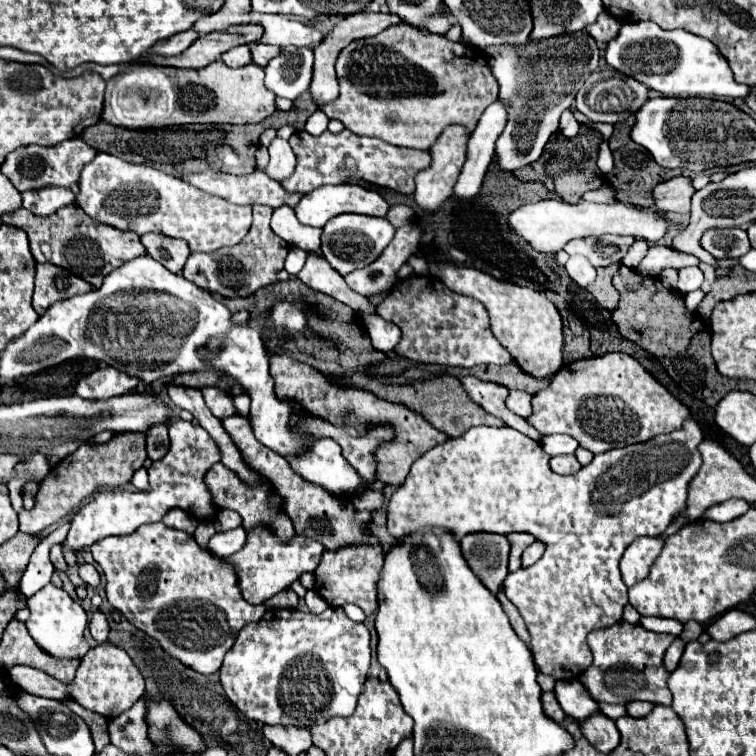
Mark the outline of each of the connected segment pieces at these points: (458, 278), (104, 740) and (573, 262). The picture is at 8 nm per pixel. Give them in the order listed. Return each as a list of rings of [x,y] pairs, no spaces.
[[[431,263],[431,275],[439,277],[451,291],[465,297],[473,297],[485,305],[485,309],[489,311],[493,335],[525,373],[543,379],[563,367],[563,321],[557,307],[545,297],[545,293],[499,281],[483,271],[469,267]]]
[[[63,699],[63,703],[87,723],[87,727],[91,731],[91,737],[93,737],[93,743],[95,743],[95,749],[101,751],[109,743],[109,735],[107,735],[107,723],[109,721],[99,713],[87,711],[85,707],[79,707],[79,703],[75,703],[73,699]]]
[[[579,255],[569,257],[565,269],[567,269],[569,277],[571,277],[579,287],[587,287],[587,285],[591,285],[591,283],[595,281],[595,277],[597,277],[595,267],[593,267],[585,257],[579,257]]]

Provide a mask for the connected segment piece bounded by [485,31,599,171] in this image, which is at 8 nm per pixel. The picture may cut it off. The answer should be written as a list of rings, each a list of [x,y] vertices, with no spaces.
[[[585,31],[523,43],[517,47],[487,47],[487,61],[499,81],[499,99],[509,101],[509,121],[495,145],[495,161],[503,171],[531,165],[543,153],[549,137],[559,129],[559,117],[575,101],[585,79],[597,69],[599,49]]]

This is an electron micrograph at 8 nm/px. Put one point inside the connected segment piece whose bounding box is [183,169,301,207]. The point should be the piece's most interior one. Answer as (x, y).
(256, 188)

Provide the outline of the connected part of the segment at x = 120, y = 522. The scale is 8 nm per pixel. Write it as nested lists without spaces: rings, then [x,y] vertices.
[[[175,419],[169,423],[169,439],[171,439],[169,453],[163,459],[153,462],[148,469],[147,491],[143,493],[101,491],[85,507],[79,509],[79,513],[71,521],[71,529],[65,541],[61,543],[61,551],[69,567],[77,565],[79,551],[91,547],[99,539],[111,535],[129,535],[139,525],[157,523],[173,507],[179,507],[197,519],[211,519],[217,513],[215,505],[211,503],[209,491],[203,483],[203,475],[207,473],[207,469],[219,461],[219,449],[215,441],[209,437],[209,433],[203,427],[199,425],[195,427],[193,423],[183,419]]]

